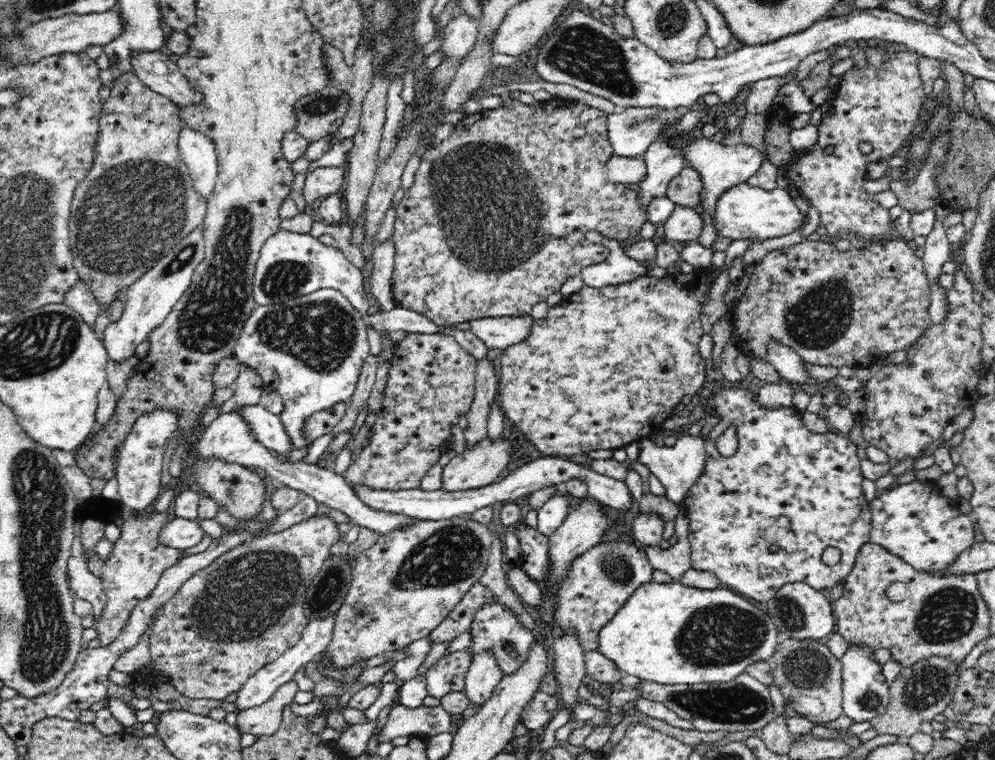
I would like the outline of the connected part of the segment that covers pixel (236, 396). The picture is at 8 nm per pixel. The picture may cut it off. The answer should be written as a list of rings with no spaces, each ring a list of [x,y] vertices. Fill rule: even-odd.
[[[240,365],[234,385],[235,392],[226,402],[223,402],[223,412],[239,409],[244,405],[258,404],[264,390],[263,384],[263,378],[255,370]]]

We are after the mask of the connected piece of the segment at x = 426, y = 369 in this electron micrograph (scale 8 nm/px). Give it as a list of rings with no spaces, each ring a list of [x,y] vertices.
[[[407,333],[403,340],[397,342],[389,362],[385,398],[380,411],[376,413],[369,443],[344,473],[345,481],[351,487],[363,484],[368,488],[392,492],[419,488],[428,469],[438,464],[440,456],[448,449],[450,426],[458,424],[461,414],[465,413],[466,416],[475,398],[478,360],[466,352],[452,335]]]

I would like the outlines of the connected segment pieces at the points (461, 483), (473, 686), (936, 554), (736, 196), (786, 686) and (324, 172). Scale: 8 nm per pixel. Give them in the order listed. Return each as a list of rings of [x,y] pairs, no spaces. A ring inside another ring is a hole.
[[[501,435],[497,441],[492,441],[486,436],[476,446],[466,449],[462,454],[457,454],[443,467],[442,484],[439,489],[444,492],[454,492],[492,484],[496,478],[502,476],[500,473],[506,470],[512,456],[512,443],[508,439]]]
[[[492,651],[478,654],[466,673],[463,693],[472,704],[483,705],[492,696],[494,687],[503,676],[496,659],[492,657]]]
[[[915,480],[898,485],[870,501],[869,505],[872,513],[870,542],[879,544],[888,552],[898,555],[914,569],[940,572],[952,566],[956,558],[975,542],[973,523],[968,519],[968,515],[958,509],[956,501],[942,496],[940,492],[934,490],[932,484],[927,482]]]
[[[786,166],[779,167],[775,190],[768,192],[758,186],[746,183],[738,184],[718,197],[714,210],[714,222],[717,236],[735,240],[764,241],[783,237],[798,230],[803,224],[802,213],[794,203],[794,197],[786,192],[789,185]]]
[[[781,638],[776,652],[765,661],[774,675],[774,683],[791,706],[815,725],[823,725],[842,716],[842,664],[828,647],[816,639]]]
[[[338,166],[316,168],[314,172],[308,174],[303,191],[307,204],[312,204],[318,198],[336,194],[344,184],[346,174],[347,169]]]

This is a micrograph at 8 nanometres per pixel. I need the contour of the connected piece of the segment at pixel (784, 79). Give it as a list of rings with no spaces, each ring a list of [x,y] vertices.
[[[795,70],[786,76],[772,76],[754,82],[749,96],[745,99],[746,110],[749,114],[765,114],[773,106],[773,98],[776,96],[778,89],[786,83],[794,81]]]

